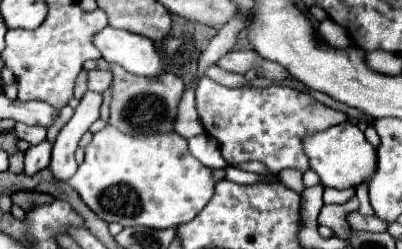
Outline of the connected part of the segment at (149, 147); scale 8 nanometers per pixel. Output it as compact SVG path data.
M105 126L93 134L91 144L85 148L85 160L79 170L67 180L67 184L79 192L83 202L105 222L119 222L121 226L147 226L147 228L177 228L189 222L213 196L215 180L213 172L195 160L187 148L187 140L177 132L153 134L153 136L127 136L113 126Z

